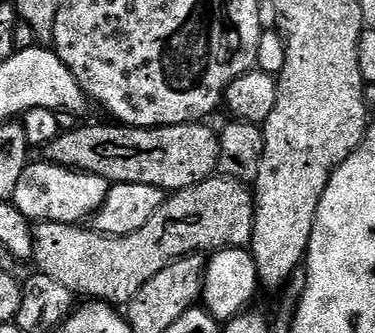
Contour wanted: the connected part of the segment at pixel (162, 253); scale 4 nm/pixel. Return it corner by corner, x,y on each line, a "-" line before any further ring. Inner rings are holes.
214,175
203,183
195,183
195,187
176,190
166,196
163,207
139,227
131,235
107,237
104,233
94,231
80,224
64,225
54,221
38,221
33,225
33,259
36,272
55,279
55,283
63,283
78,298
92,299
97,303
108,303
114,307
128,306
129,301
147,283
147,279
155,279
163,267
167,267
180,257
205,255
218,249
243,249
253,240
255,231
254,190
246,182
237,181
234,177

